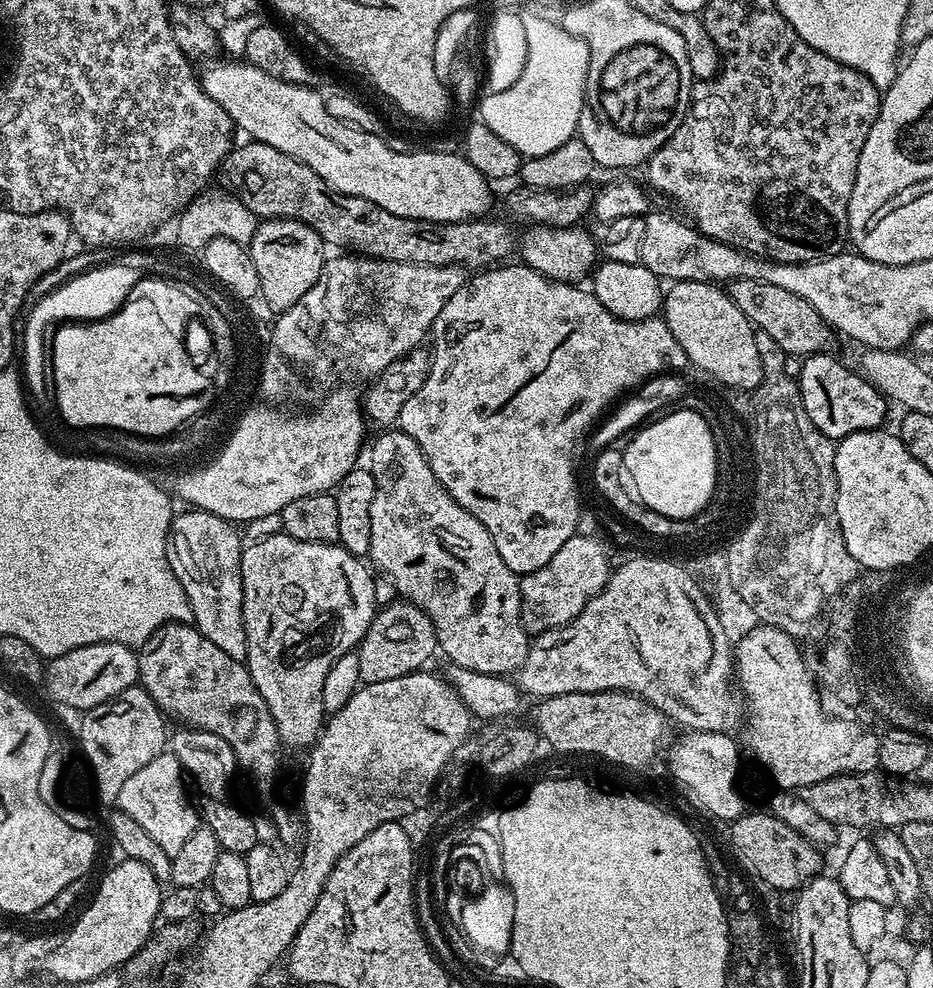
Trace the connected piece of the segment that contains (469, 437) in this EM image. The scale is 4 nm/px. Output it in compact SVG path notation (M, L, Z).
M523 262L512 263L493 266L473 275L476 277L473 280L471 277L470 282L465 282L460 289L455 290L442 307L442 312L438 314L431 328L431 335L440 337L436 340L436 349L433 347L430 352L432 364L428 367L428 377L426 382L422 382L422 390L418 390L408 399L406 406L402 406L398 428L410 438L414 438L414 442L418 442L422 454L426 454L426 462L430 462L430 470L434 470L434 478L438 478L450 498L454 498L458 506L474 514L474 518L478 518L478 522L486 526L490 538L494 538L494 546L498 546L498 554L502 554L502 562L506 562L512 572L523 574L546 566L546 562L550 562L550 558L554 558L554 554L562 550L562 542L577 535L576 527L582 503L576 497L578 483L572 473L572 447L576 432L581 429L588 432L605 415L604 407L607 404L615 405L621 397L631 393L645 380L680 370L676 368L687 369L689 362L682 346L678 346L674 334L670 334L670 326L666 326L664 319L619 320L617 316L610 314L610 310L606 310L606 306L602 306L602 302L598 302L598 298L591 291L583 292L575 283L562 284L558 280L548 280L542 273L536 272Z

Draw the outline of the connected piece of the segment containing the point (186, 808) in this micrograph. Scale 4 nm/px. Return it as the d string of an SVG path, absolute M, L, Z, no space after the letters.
M161 754L146 762L142 770L130 774L118 801L119 811L130 814L130 818L134 818L134 822L138 822L138 826L142 826L142 830L146 830L146 834L150 834L150 838L171 856L182 850L186 838L190 838L198 827L198 808L192 805L184 780L186 773L175 756Z

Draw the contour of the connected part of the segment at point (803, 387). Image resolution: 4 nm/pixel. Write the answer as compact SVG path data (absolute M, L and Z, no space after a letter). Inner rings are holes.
M822 351L804 357L798 383L802 406L806 406L810 422L814 422L816 429L833 442L839 442L855 432L879 429L883 425L880 423L888 416L889 401L859 371L852 369L851 372L842 361L828 355L827 351Z

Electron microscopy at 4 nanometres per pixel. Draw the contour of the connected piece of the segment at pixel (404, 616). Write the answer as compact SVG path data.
M403 598L392 604L385 604L370 622L368 632L360 640L358 670L364 684L390 682L390 678L402 678L411 672L419 672L432 655L437 655L436 627L428 615L418 606Z

